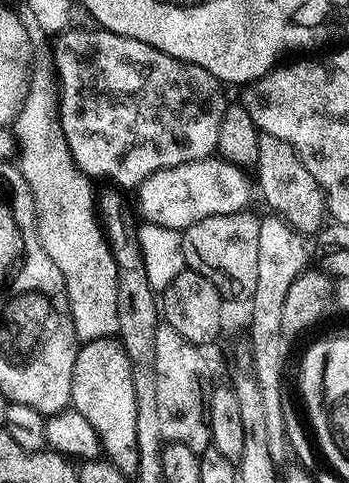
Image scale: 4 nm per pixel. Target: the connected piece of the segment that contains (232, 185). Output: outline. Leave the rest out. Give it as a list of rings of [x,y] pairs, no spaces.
[[[207,159],[188,162],[185,165],[174,166],[172,169],[162,169],[150,175],[138,188],[140,194],[140,213],[149,225],[161,225],[167,229],[183,231],[202,219],[210,219],[214,215],[230,215],[242,213],[249,208],[248,200],[254,197],[254,185],[243,168],[231,165],[223,159]]]

